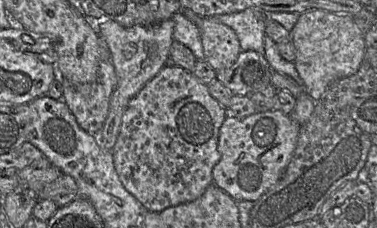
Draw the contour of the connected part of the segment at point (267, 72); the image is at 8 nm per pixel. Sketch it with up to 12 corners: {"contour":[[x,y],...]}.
{"contour":[[241,51],[231,67],[215,71],[233,95],[272,85],[264,55]]}

